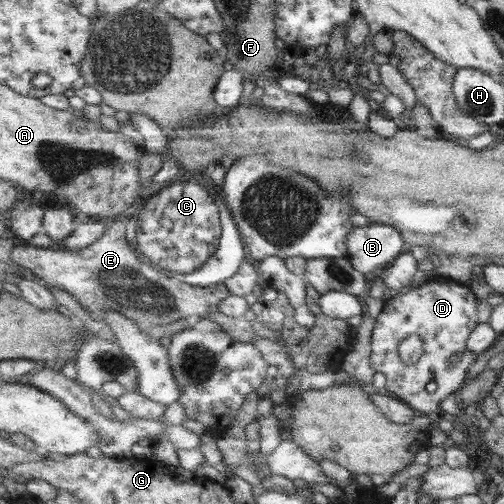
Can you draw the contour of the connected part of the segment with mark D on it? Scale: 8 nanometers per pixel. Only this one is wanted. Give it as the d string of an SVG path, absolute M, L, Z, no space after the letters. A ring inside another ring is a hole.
M434 277L422 285L387 295L371 338L371 364L386 377L385 388L420 414L439 411L443 398L467 384L467 371L475 364L478 356L478 353L468 348L473 330L482 323L477 303L478 298L469 285L459 284L451 278ZM413 334L423 340L424 353L415 364L409 366L401 362L399 346ZM455 354L463 356L457 360L455 368L449 368ZM429 382L436 382L436 391L429 393L425 390Z

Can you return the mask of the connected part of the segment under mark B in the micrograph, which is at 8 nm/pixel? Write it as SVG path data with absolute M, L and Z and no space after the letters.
M383 223L353 228L347 245L349 261L368 277L389 266L408 248L400 229Z

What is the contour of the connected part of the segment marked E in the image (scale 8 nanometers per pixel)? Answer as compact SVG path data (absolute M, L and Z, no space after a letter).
M129 218L116 219L106 225L105 232L95 244L79 250L52 250L47 247L35 247L28 245L27 242L15 243L11 251L13 263L24 268L29 268L31 273L53 287L58 287L71 294L83 308L99 316L105 315L105 311L115 309L131 317L143 326L165 325L175 322L175 320L196 321L207 318L213 311L219 311L221 301L230 295L228 286L224 283L213 286L193 286L170 278L154 265L148 266L137 258L137 254L129 247L127 236L125 236L125 225Z

